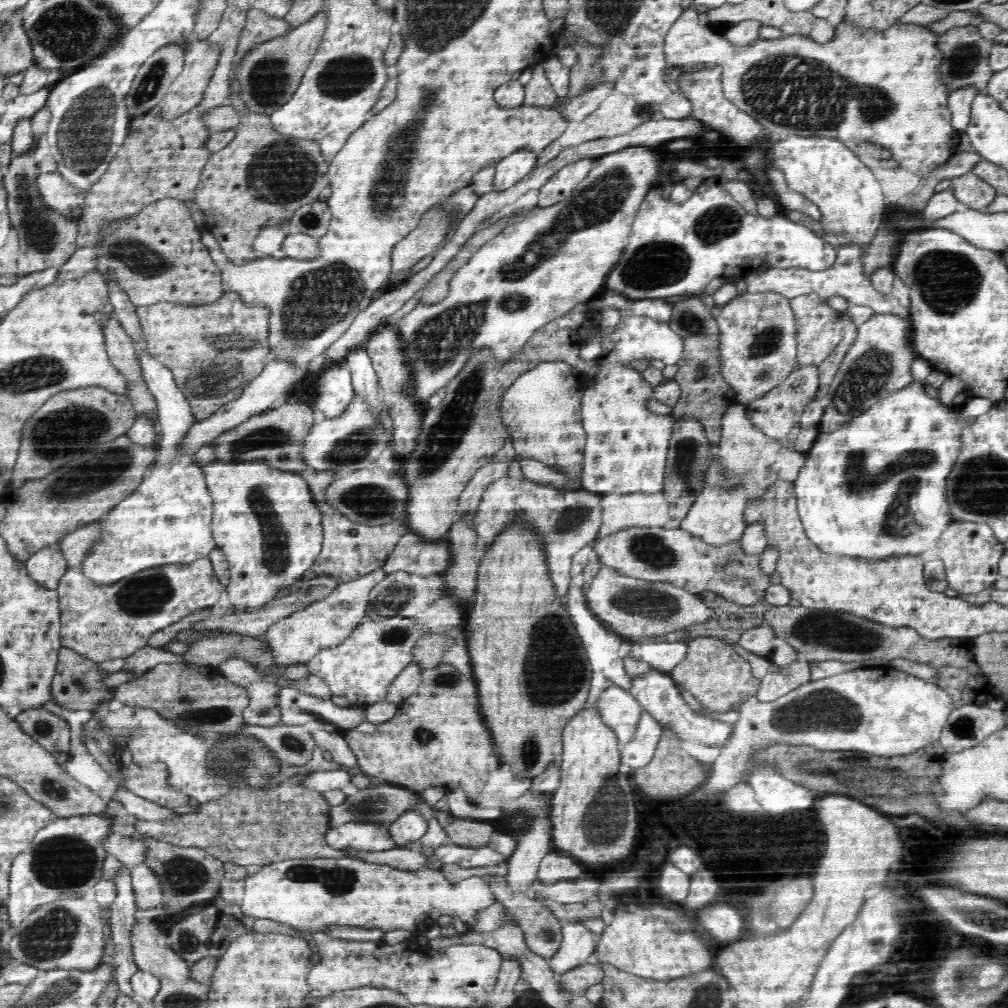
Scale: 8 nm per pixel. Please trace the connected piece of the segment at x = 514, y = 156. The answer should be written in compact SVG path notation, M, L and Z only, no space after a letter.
M528 149L513 152L495 164L493 190L502 192L514 184L518 184L524 176L528 176L536 168L538 155Z

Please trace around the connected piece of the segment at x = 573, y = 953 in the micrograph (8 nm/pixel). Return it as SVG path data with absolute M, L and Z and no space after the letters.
M564 922L561 933L562 944L548 962L558 976L591 961L596 950L596 935L582 923Z

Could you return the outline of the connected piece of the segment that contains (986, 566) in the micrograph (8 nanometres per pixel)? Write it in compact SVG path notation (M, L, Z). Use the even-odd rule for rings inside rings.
M954 522L940 534L937 547L938 556L948 574L948 584L959 594L982 592L998 580L998 563L1005 551L1005 545L996 540L993 530L987 524Z

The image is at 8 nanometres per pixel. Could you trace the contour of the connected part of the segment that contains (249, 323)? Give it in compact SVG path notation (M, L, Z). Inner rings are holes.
M225 292L216 302L212 302L212 304L202 304L202 306L188 306L187 304L174 304L173 302L162 301L150 306L136 307L136 312L139 316L139 323L141 324L142 331L144 331L144 337L146 337L146 351L153 358L156 358L158 363L166 366L171 371L177 387L188 400L191 413L195 417L196 423L219 412L220 408L224 407L226 404L236 401L242 395L244 389L248 388L248 383L264 372L265 365L269 362L268 358L271 352L271 347L268 342L270 310L268 310L268 307L262 305L248 306L237 292Z

